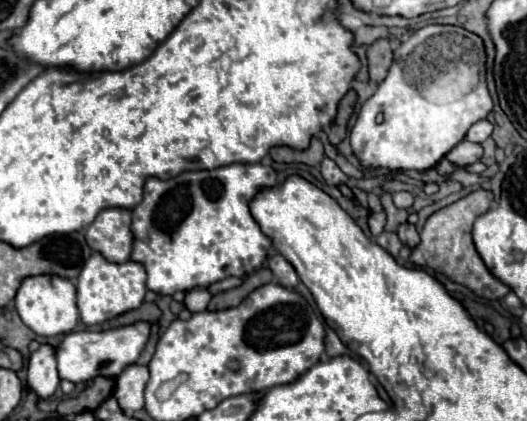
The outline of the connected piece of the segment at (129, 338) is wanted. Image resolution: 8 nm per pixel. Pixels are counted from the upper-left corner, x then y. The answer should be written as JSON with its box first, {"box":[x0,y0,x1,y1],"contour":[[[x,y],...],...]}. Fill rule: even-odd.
{"box":[58,322,150,384],"contour":[[[136,322],[130,326],[122,328],[112,328],[112,330],[82,330],[82,332],[70,332],[64,336],[62,346],[58,348],[58,374],[62,380],[70,380],[74,384],[78,382],[88,382],[96,376],[104,378],[116,378],[126,366],[134,364],[146,342],[150,340],[150,322]]]}

